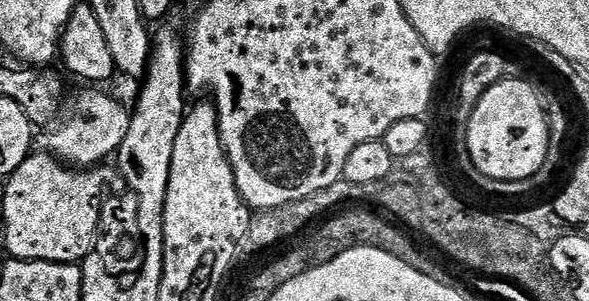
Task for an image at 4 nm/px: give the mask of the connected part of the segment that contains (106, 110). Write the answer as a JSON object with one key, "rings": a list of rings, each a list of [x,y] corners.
{"rings":[[[83,93],[75,101],[71,117],[64,116],[50,130],[47,137],[46,152],[56,156],[64,163],[75,167],[95,167],[107,156],[118,154],[121,143],[127,138],[131,113],[123,110],[119,101],[114,101],[107,93]]]}

